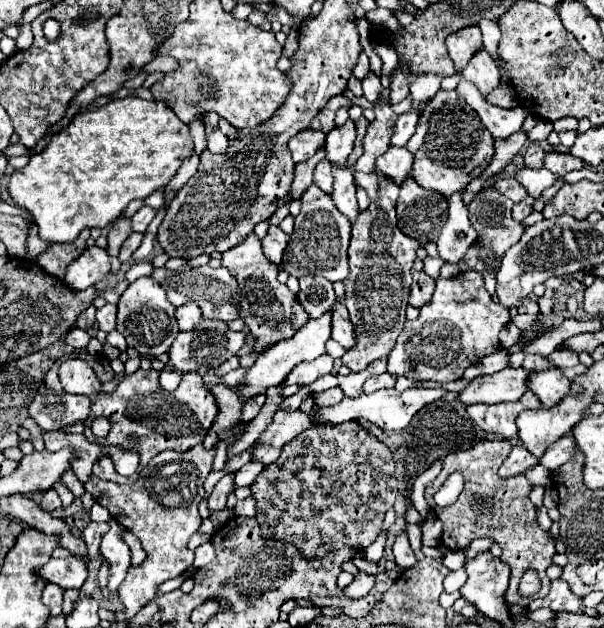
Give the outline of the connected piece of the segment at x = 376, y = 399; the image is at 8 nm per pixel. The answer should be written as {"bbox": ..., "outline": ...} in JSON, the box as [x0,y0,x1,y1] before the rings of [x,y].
{"bbox":[315,388,445,430],"outline":[[[383,388],[377,390],[373,394],[361,394],[359,398],[343,398],[341,404],[333,406],[333,408],[321,408],[321,412],[315,416],[315,422],[325,424],[341,424],[341,422],[349,422],[349,420],[369,420],[371,424],[377,424],[383,430],[403,430],[407,428],[407,424],[411,422],[411,418],[427,404],[439,400],[445,396],[443,388],[409,388],[405,392],[397,392],[395,388]]]}

